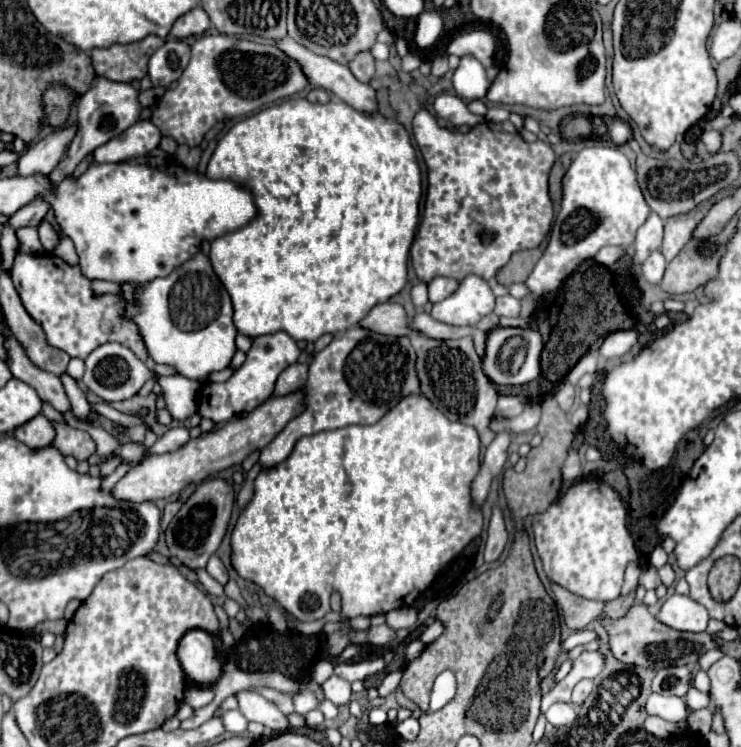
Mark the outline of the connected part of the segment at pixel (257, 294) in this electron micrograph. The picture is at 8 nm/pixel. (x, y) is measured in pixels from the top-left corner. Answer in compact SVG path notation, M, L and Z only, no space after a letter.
M288 98L280 104L274 104L270 108L264 108L240 122L236 122L216 144L216 150L210 156L206 176L212 180L224 178L232 180L238 186L246 188L254 196L254 204L258 214L254 220L250 220L246 226L226 232L224 236L218 236L212 240L212 268L216 270L216 276L228 290L232 304L234 304L234 326L240 334L256 338L264 334L276 334L278 330L290 334L294 340L306 340L314 342L322 334L340 334L352 326L356 326L378 302L390 300L394 294L398 294L406 284L406 264L408 264L408 252L410 244L414 240L414 230L418 224L418 202L422 194L420 186L420 168L416 162L414 148L410 144L410 134L406 128L394 120L384 118L382 114L366 116L362 112L356 112L346 102L334 98L328 104L312 104L306 98Z

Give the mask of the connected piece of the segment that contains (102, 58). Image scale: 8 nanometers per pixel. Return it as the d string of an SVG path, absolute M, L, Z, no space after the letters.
M146 36L132 44L114 44L110 48L92 50L92 66L96 76L108 78L112 82L142 80L148 72L148 58L164 44L160 36Z

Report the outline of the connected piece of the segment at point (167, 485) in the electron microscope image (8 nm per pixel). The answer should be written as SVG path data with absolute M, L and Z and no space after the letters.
M304 392L268 398L246 418L236 418L224 424L222 428L216 428L196 440L190 440L180 450L158 456L156 454L146 456L140 464L130 468L124 478L116 482L116 486L112 488L112 496L128 502L146 502L146 500L154 502L160 498L168 498L186 488L188 484L202 482L204 478L208 478L218 470L224 470L232 464L240 464L254 448L262 450L302 408L304 408Z

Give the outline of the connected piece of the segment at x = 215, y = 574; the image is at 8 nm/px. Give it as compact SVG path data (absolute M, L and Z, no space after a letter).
M212 554L212 558L208 560L208 564L206 564L206 572L208 572L214 580L218 580L220 584L226 584L226 582L228 582L226 568L224 568L224 564L220 562L220 558L218 558L216 554Z

